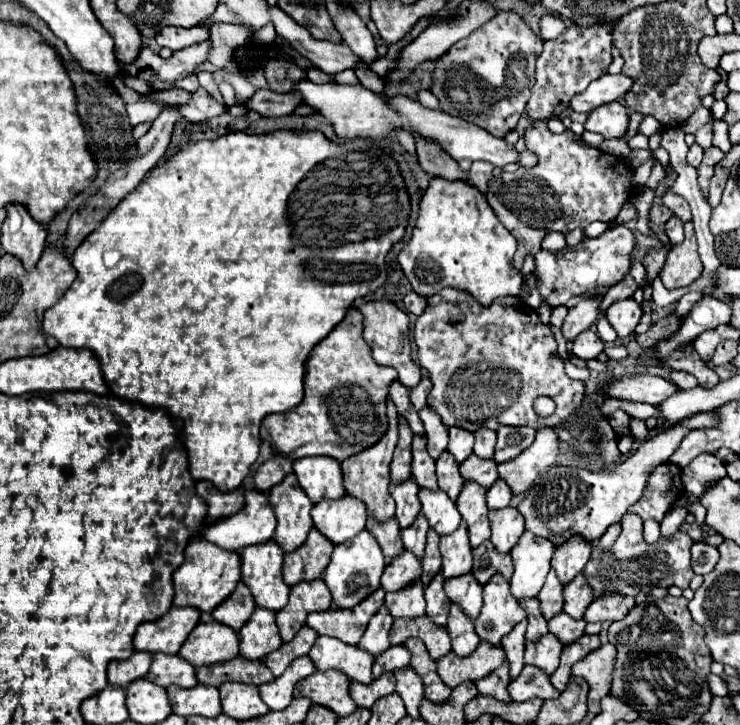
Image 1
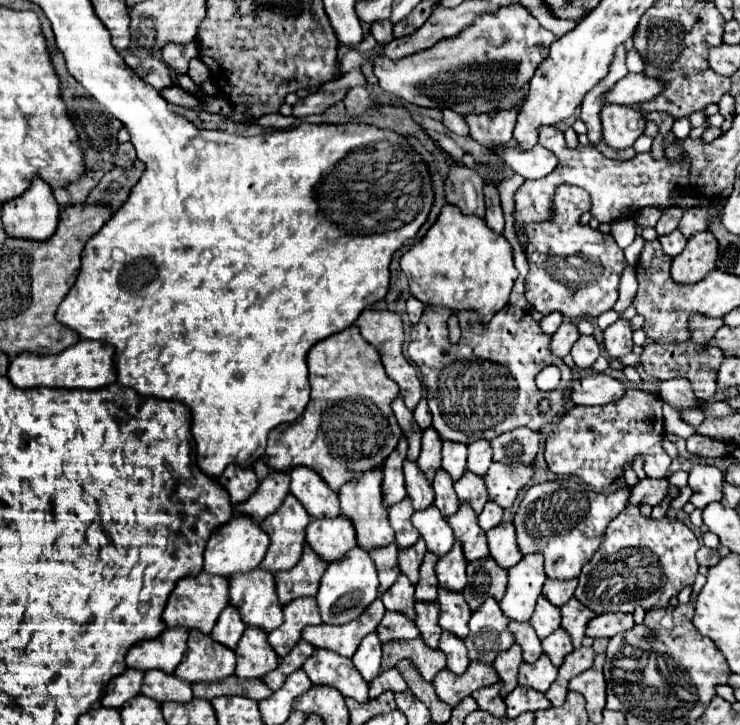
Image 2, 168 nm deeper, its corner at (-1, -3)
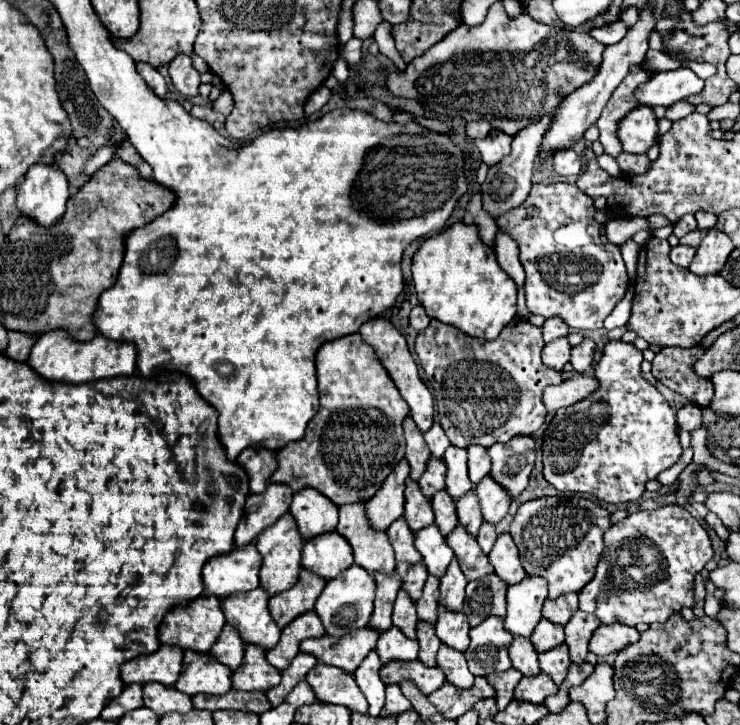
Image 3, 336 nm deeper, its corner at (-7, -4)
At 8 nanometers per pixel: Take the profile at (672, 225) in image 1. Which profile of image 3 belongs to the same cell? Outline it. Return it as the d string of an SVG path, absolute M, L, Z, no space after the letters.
M676 245L670 251L670 259L672 259L672 263L676 263L680 267L688 267L694 259L694 253L696 253L696 249L690 245Z

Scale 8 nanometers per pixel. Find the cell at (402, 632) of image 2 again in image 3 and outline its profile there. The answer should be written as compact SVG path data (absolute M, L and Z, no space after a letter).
M386 629L384 633L380 633L376 651L382 659L382 663L388 661L412 661L418 657L418 649L416 649L416 639L404 637L404 633L400 633L400 629Z

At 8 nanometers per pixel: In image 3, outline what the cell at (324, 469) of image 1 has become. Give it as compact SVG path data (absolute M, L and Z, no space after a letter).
M316 489L298 491L292 499L290 513L294 515L304 539L336 529L338 507L332 505L332 501L328 501L322 493L316 493Z

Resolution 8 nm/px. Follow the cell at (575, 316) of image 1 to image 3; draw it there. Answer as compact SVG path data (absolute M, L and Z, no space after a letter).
M560 337L552 343L546 343L546 347L542 349L542 361L544 365L552 367L552 369L562 369L568 361L570 361L570 343L568 337Z

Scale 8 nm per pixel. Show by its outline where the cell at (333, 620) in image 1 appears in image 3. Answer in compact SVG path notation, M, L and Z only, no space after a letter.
M356 629L340 639L336 637L320 637L320 639L304 639L300 643L300 651L304 653L312 653L318 661L328 663L328 665L336 665L340 669L344 669L346 673L354 673L356 667L362 663L362 659L366 657L368 651L372 651L376 647L378 641L376 629Z

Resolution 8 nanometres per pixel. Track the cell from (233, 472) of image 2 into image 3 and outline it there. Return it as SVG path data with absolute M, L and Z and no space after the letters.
M250 447L244 449L236 463L246 469L246 475L250 479L250 493L262 493L268 487L270 475L276 469L276 453L266 451L264 447Z

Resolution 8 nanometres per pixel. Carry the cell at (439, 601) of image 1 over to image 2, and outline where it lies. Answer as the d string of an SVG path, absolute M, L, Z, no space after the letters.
M438 602L416 604L416 626L428 648L438 648L442 630L438 628Z

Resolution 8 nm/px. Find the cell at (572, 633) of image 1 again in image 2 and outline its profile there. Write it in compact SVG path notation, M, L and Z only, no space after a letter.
M558 628L556 632L550 634L550 638L542 640L542 650L544 654L550 658L550 662L560 668L562 660L574 650L570 644L570 636L566 636L566 632L562 632L562 628Z

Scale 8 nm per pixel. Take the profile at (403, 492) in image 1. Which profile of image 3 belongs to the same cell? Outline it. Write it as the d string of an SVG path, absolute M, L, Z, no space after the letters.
M398 517L386 531L390 535L396 561L408 561L408 563L420 561L420 553L416 553L416 545L414 545L414 533L412 529L408 529L404 517Z

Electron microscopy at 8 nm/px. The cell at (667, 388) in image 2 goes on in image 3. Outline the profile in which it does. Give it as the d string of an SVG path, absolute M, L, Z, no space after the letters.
M686 403L676 411L678 427L684 431L692 431L702 425L702 409L696 403Z

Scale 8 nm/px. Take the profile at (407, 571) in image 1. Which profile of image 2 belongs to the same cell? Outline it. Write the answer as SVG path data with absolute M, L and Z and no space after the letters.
M400 574L396 584L390 588L390 592L382 596L382 602L388 612L398 612L414 620L414 586L404 574Z

